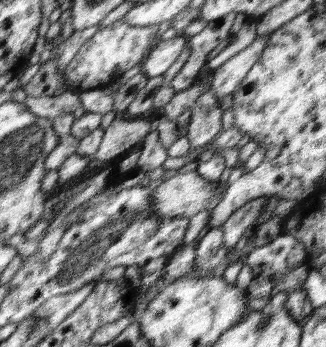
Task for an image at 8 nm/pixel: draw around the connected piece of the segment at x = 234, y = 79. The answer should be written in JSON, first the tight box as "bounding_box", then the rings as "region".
{"bounding_box":[210,32,271,98],"region":[[[271,32],[258,35],[248,47],[213,70],[214,78],[211,81],[210,89],[215,97],[219,98],[233,93],[237,86],[244,81],[249,70],[259,61],[261,54],[267,48],[269,35],[271,35]]]}

